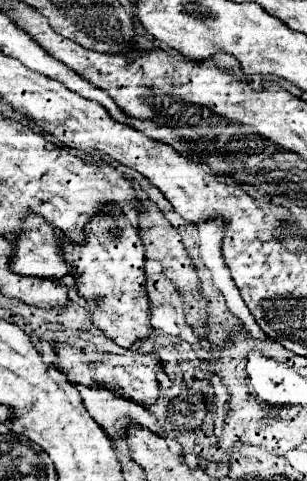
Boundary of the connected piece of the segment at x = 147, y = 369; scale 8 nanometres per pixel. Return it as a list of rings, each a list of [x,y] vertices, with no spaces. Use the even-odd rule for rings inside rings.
[[[66,344],[56,348],[58,356],[58,368],[74,382],[74,384],[84,384],[84,386],[96,386],[96,388],[106,388],[116,396],[122,396],[126,400],[132,400],[142,406],[152,406],[158,396],[160,396],[160,384],[158,384],[158,370],[162,368],[162,362],[154,354],[140,354],[140,352],[130,352],[130,354],[106,354],[104,360],[100,362],[88,362],[86,354],[82,350],[70,348]]]

